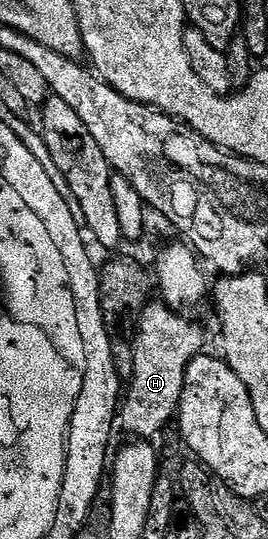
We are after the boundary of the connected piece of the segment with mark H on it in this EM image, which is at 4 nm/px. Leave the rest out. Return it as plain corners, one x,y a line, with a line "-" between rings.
152,301
143,310
138,319
139,335
135,338
135,361
131,366
133,376
125,390
125,401
121,406
121,426
139,440
154,439
154,434
159,434
167,426
167,421
176,417
181,392
183,391
183,378
187,375
189,363
204,353
203,330
199,326
194,326
187,318
179,318
176,311
168,308
162,301

